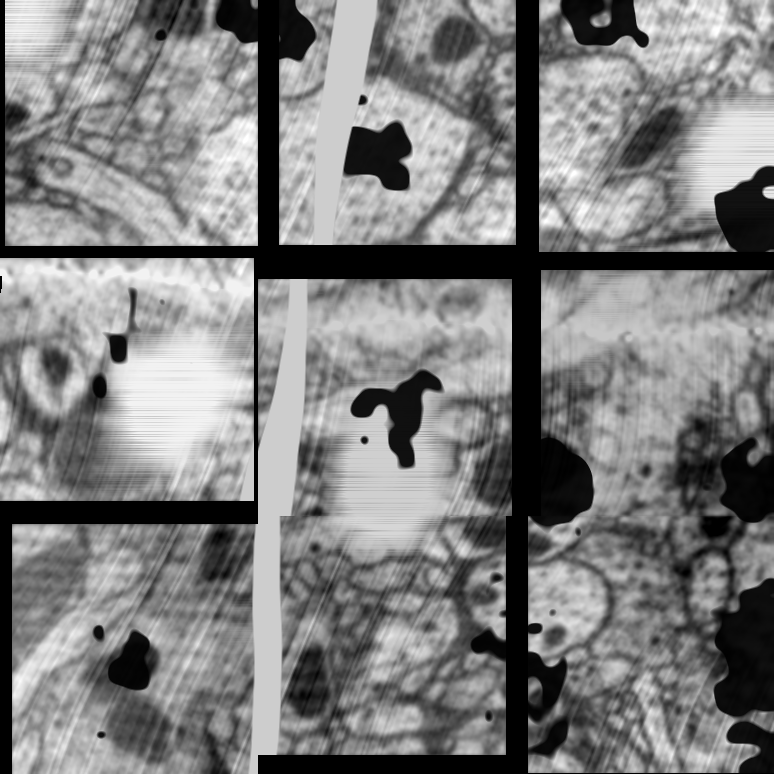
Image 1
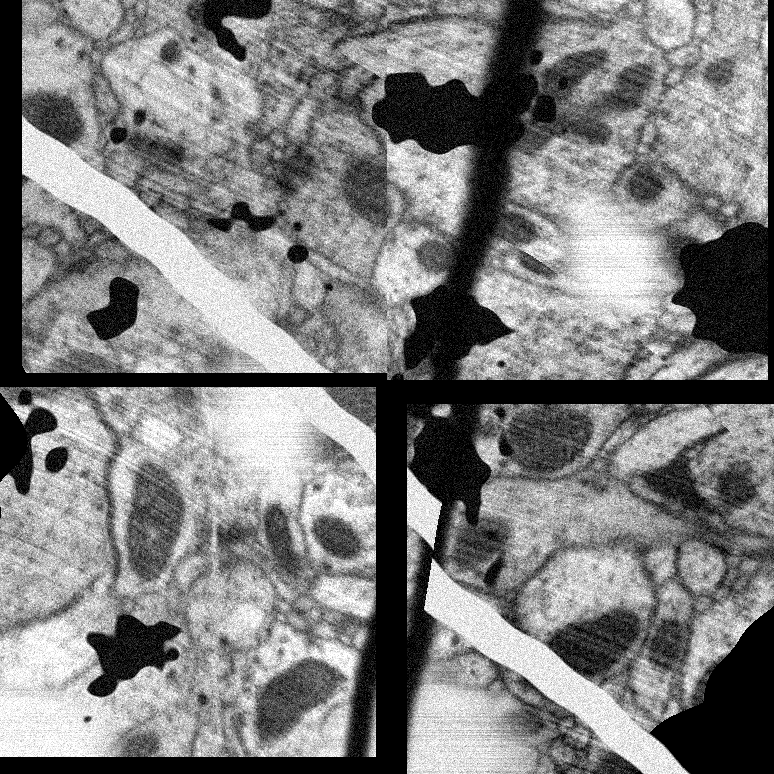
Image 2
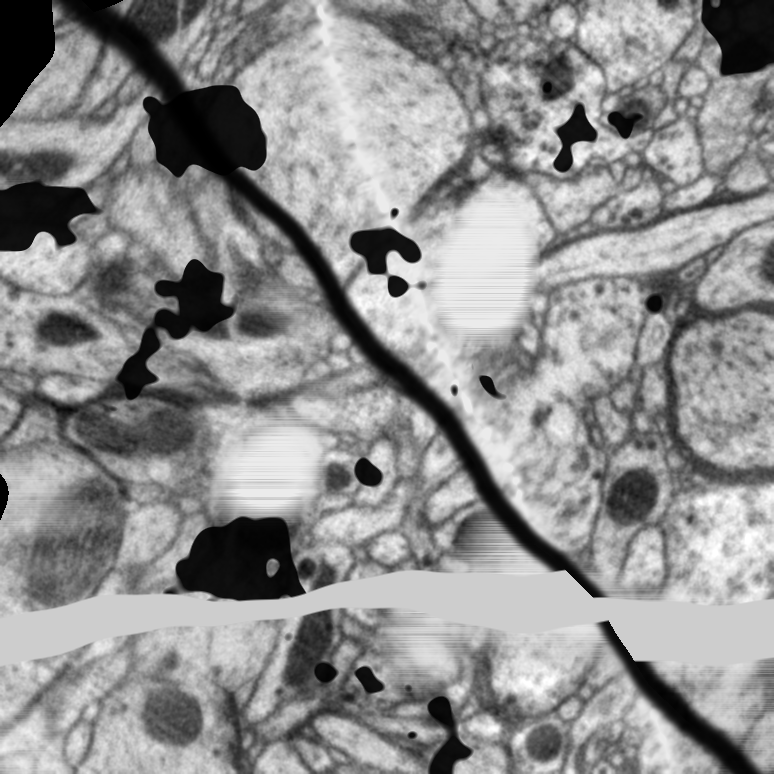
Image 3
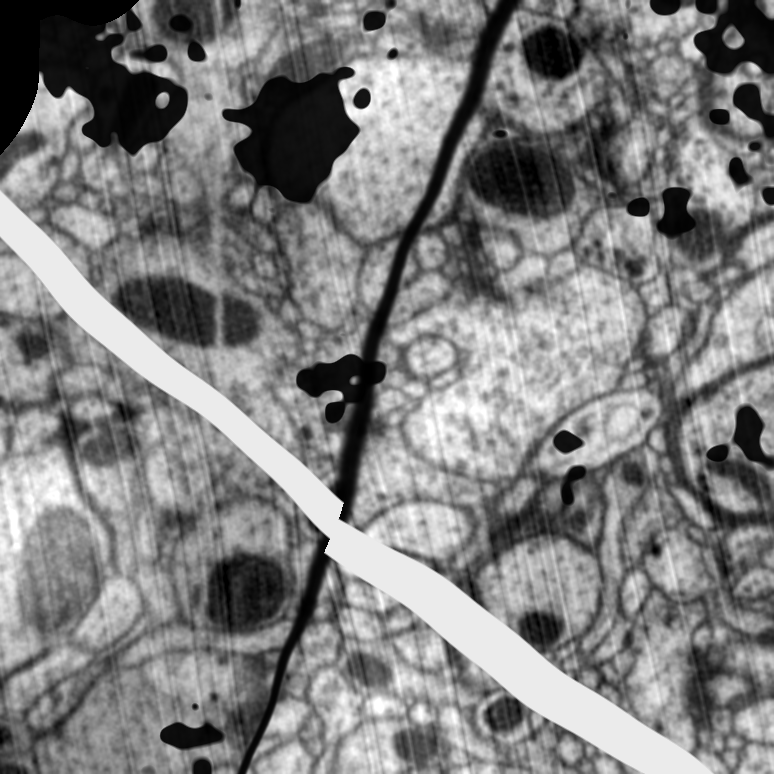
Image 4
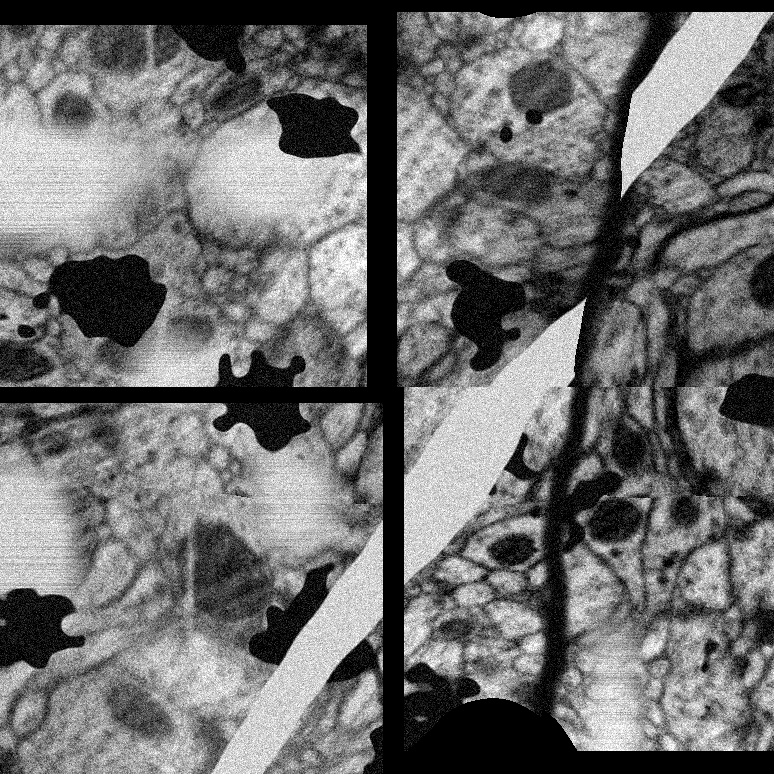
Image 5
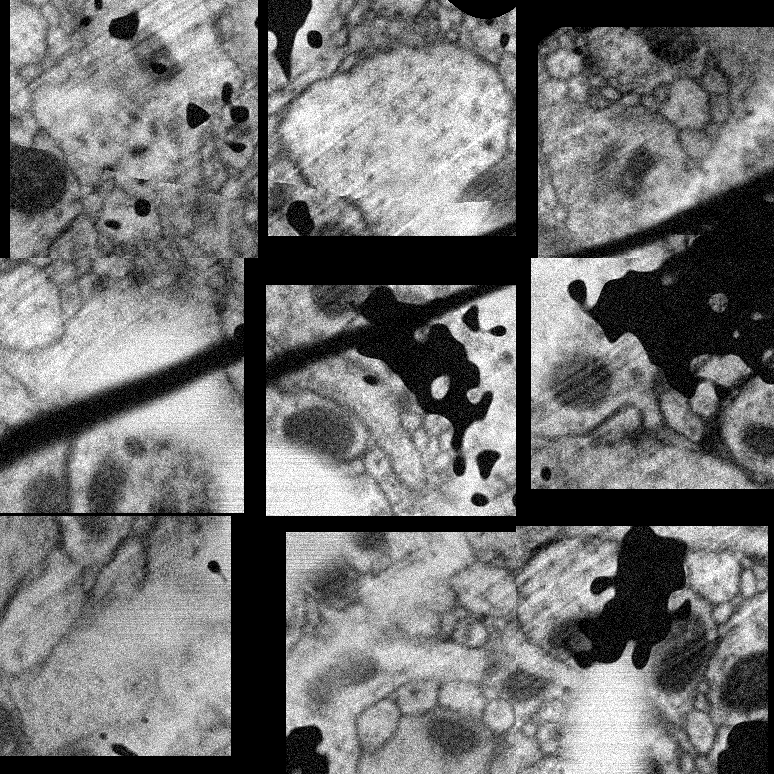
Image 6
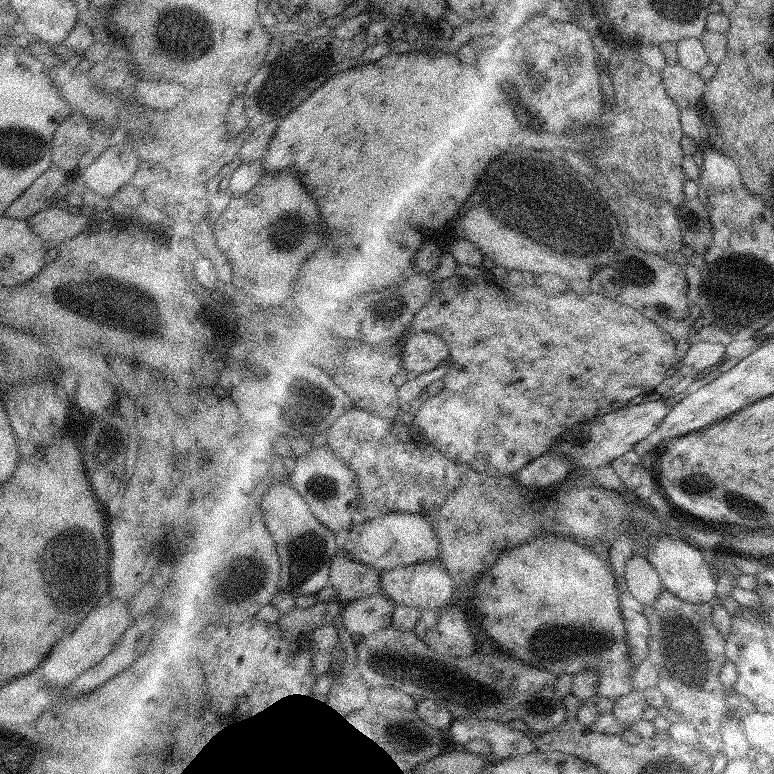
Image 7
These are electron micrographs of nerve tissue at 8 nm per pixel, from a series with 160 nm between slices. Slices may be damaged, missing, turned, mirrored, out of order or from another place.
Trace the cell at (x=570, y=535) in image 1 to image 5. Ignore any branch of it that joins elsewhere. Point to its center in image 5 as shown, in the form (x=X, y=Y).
(x=516, y=545)

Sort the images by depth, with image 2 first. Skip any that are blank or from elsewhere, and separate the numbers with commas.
2, 6, 7, 4, 5, 3, 1

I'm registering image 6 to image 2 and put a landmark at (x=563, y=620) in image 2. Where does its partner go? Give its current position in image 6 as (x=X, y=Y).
(x=579, y=607)

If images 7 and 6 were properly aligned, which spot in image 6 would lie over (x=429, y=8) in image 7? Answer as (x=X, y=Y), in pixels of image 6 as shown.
(x=414, y=5)

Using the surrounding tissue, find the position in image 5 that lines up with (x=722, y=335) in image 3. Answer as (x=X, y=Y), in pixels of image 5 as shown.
(x=733, y=366)

